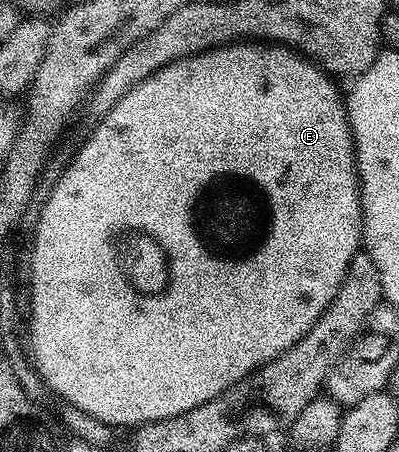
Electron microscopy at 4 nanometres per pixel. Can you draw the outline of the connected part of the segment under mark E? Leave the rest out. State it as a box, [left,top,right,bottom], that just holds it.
[29,41,362,429]

